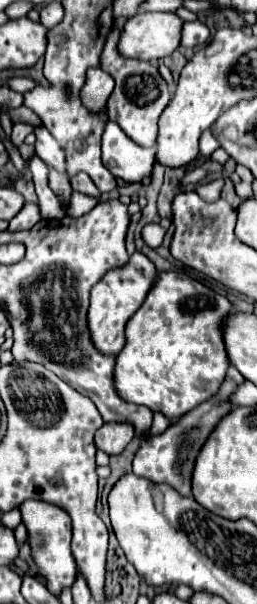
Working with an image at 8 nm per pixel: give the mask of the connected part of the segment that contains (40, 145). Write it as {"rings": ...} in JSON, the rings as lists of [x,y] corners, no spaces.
{"rings":[[[35,127],[35,153],[51,167],[55,167],[57,171],[65,171],[65,153],[61,153],[61,145],[57,145],[57,141],[53,139],[53,135],[45,129],[45,127]]]}

